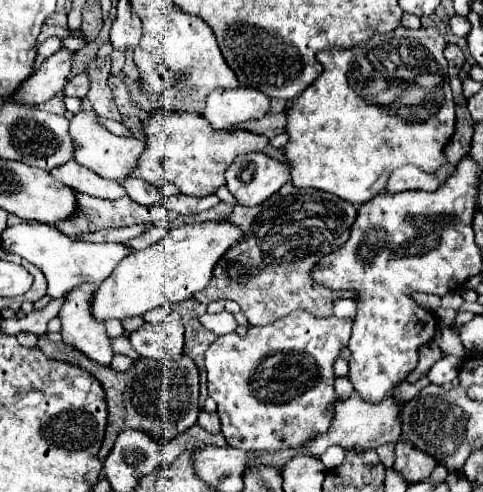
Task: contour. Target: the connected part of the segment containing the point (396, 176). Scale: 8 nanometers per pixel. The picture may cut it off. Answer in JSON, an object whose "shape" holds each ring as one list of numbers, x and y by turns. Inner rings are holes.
{"shape":[[402,166,398,170,392,172,392,178,388,180,388,192,396,194,396,192,404,192,404,190,428,190,434,192,440,188,440,180,430,174,424,172,416,166]]}

